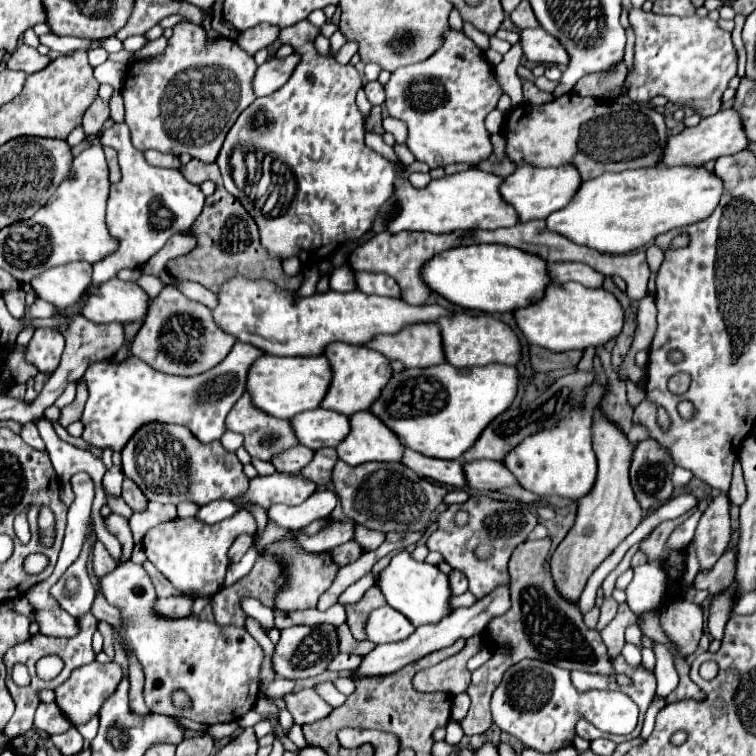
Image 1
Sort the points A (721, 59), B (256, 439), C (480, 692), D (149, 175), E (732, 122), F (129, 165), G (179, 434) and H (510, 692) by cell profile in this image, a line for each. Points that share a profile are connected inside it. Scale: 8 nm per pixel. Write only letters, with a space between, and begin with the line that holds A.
A
B
C
D F
E
G
H

